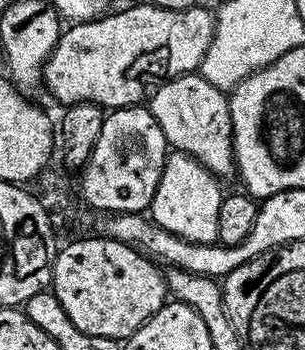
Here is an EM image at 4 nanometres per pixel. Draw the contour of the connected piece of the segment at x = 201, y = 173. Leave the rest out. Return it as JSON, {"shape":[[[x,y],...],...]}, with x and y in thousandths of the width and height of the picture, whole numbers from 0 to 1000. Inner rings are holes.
{"shape":[[[561,437],[544,454],[544,477],[525,503],[511,560],[485,603],[502,637],[610,689],[652,691],[656,700],[711,694],[708,626],[734,563],[718,511],[613,440]]]}

